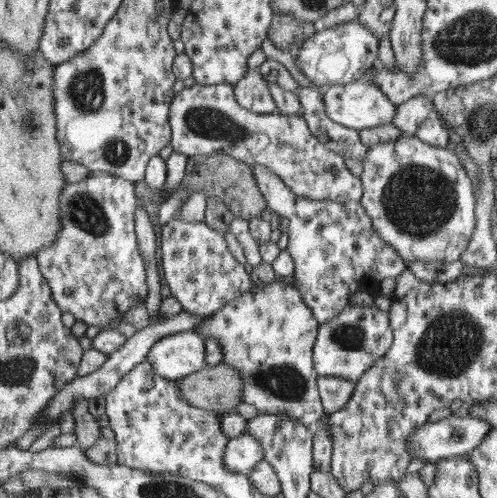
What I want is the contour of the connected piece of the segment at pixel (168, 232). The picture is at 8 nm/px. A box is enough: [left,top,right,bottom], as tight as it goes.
[161,219,253,316]

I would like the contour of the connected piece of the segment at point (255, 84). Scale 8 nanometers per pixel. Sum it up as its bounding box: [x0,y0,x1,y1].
[234,69,278,114]

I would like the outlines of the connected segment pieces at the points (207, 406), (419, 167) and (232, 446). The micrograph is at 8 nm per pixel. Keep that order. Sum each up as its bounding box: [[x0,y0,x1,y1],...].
[[176,362,244,415],[360,135,477,263],[223,433,264,476]]

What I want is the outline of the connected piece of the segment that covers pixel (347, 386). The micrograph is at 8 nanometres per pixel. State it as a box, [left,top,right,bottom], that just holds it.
[318,376,355,414]

